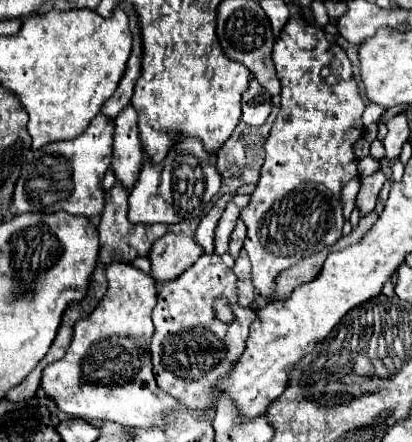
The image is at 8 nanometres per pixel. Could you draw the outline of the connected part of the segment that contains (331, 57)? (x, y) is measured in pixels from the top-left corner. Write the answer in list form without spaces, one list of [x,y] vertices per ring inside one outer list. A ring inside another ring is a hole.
[[[301,17],[289,19],[281,31],[273,47],[273,63],[281,81],[281,109],[265,143],[267,155],[261,167],[259,183],[251,193],[249,205],[241,211],[241,219],[247,225],[243,249],[251,259],[253,285],[259,295],[271,295],[275,287],[275,275],[299,263],[303,253],[323,251],[341,237],[345,223],[341,213],[341,187],[357,177],[357,157],[353,153],[353,143],[363,135],[361,113],[365,109],[365,103],[357,93],[357,83],[353,81],[351,61],[345,51],[331,43],[319,27],[315,29]]]

